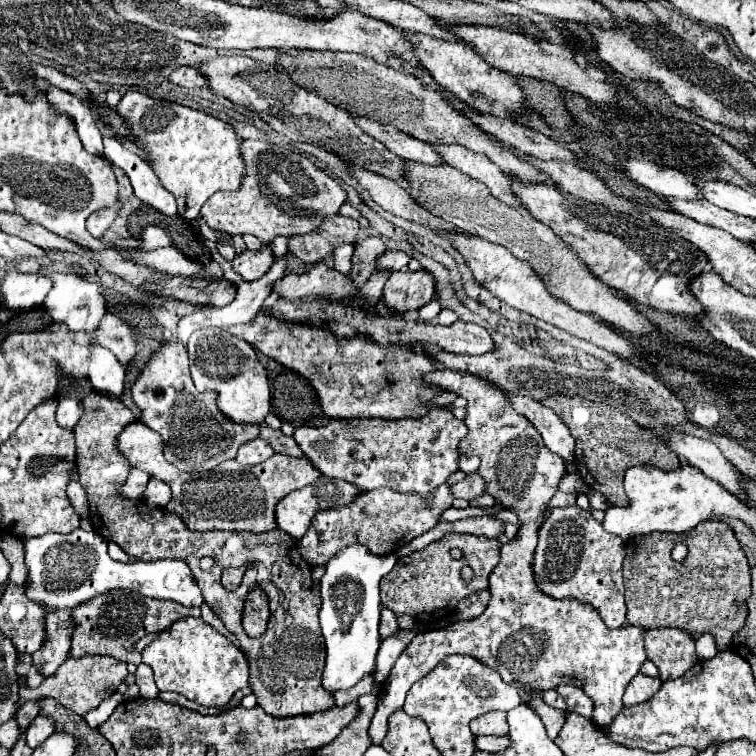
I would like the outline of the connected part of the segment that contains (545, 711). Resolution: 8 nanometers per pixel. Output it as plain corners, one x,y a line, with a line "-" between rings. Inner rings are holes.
521,694
521,700
523,700
527,706
531,706
531,708
537,712
537,716
541,716
541,720
543,720
543,724
545,724
545,728
547,728
547,734
549,734
551,738
555,738
555,736
559,734
561,726
565,723
565,712
555,708
549,708
545,702
539,702
537,698
529,702
529,696
527,696
527,694

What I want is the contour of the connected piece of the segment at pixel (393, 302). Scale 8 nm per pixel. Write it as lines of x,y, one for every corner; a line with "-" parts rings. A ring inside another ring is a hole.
427,270
393,272
383,288
383,300
391,310
401,314
419,310
435,296
433,276

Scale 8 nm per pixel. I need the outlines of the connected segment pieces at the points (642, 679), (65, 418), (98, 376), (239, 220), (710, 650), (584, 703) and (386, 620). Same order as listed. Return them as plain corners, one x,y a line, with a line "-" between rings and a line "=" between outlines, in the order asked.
637,674
625,694
623,694
623,704
625,706
635,706
635,704
641,704
641,702
647,702
657,690
661,688
661,680
659,678
649,678
649,676
643,676
643,674
=
61,398
59,400
59,408
57,408
57,422
63,426
63,428
73,428
75,422
81,418
81,404
77,402
67,402
67,398
=
93,346
89,354
89,376
95,390
109,394
109,398
117,398
117,400
121,398
125,368
117,364
117,358
113,356
113,352
=
243,140
241,154
247,164
241,190
215,192
201,208
211,228
221,228
231,236
253,234
261,242
271,242
275,236
295,236
317,230
321,222
337,214
347,200
347,192
333,176
297,152
263,140
=
701,634
697,638
697,656
699,658
713,658
717,652
719,650
717,650
717,644
711,634
=
557,686
555,692
559,692
559,696
565,698
567,712
577,712
585,718
591,718
593,702
581,688
577,688
577,686
=
389,608
381,610
381,626
379,626
381,638
385,640
385,636
393,636
393,632
399,632
399,624
395,620
395,614

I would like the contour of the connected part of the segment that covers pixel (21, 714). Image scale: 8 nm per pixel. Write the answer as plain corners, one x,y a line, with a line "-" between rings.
25,702
23,708
15,714
15,718
17,718
17,722
21,724
21,728
25,730
27,724
29,724
31,720
37,718
37,714
39,714
39,706
37,706
37,702

